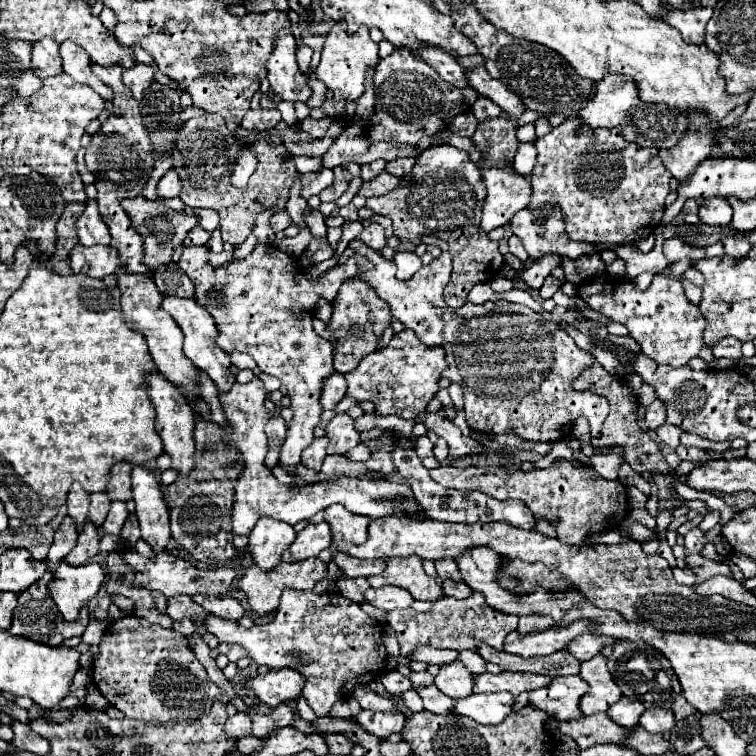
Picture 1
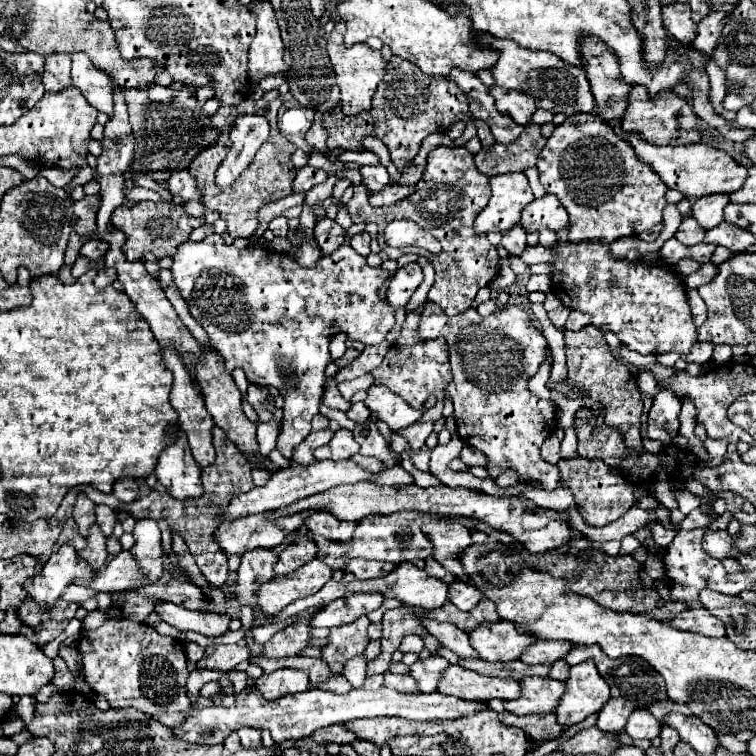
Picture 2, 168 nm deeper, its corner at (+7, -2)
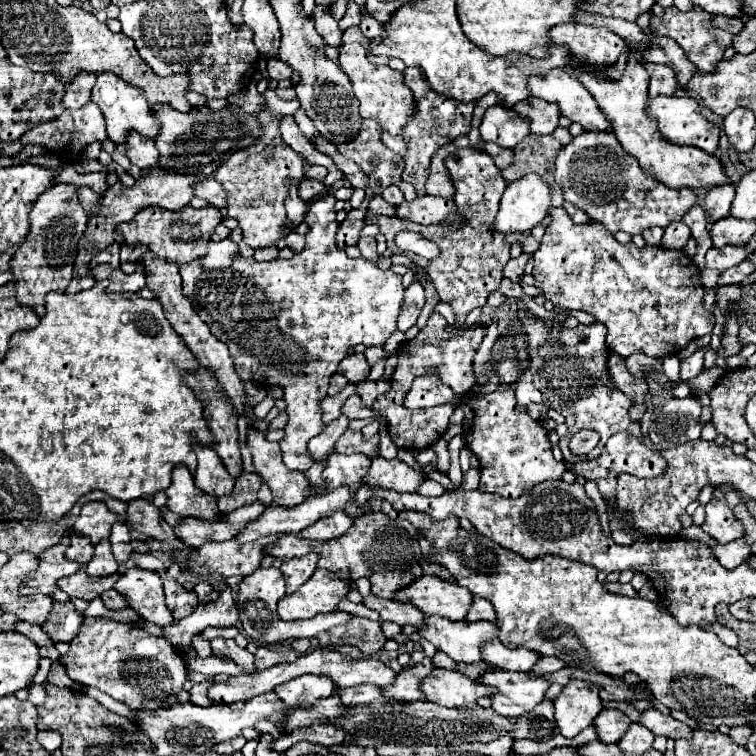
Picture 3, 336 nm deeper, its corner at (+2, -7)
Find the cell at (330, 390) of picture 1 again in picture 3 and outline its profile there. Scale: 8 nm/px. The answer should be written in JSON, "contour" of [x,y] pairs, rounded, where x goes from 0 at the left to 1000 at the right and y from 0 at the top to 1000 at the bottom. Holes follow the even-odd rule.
{"contour":[[[467,521],[467,524],[459,526],[459,532],[454,534],[451,545],[454,545],[459,553],[464,553],[464,556],[467,556],[467,553],[491,553],[491,550],[493,550],[493,542],[485,540],[485,537],[480,537],[480,532],[475,529],[472,521]]]}

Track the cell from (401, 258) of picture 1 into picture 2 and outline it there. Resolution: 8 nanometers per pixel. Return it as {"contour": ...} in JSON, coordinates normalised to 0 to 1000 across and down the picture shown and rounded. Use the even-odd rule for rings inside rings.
{"contour":[[[540,348],[529,353],[516,372],[513,401],[519,406],[534,406],[556,374],[558,374],[558,356],[553,348]]]}

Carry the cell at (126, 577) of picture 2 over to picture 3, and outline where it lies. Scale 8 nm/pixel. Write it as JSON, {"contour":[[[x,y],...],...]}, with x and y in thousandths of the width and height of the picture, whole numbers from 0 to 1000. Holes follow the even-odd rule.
{"contour":[[[107,751],[104,757],[99,757],[99,759],[78,767],[78,778],[86,786],[91,786],[91,788],[102,788],[102,791],[110,791],[110,794],[118,796],[118,794],[134,788],[139,780],[147,780],[155,767],[157,767],[157,759],[136,762],[136,765],[120,765]]]}

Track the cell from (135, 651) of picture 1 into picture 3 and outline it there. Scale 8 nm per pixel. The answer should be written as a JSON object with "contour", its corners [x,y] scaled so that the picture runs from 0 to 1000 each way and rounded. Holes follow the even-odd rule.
{"contour":[[[142,815],[112,817],[94,857],[78,870],[89,894],[104,905],[126,907],[171,937],[221,937],[247,899],[247,881],[237,862],[218,847],[197,841],[184,828],[160,825]]]}

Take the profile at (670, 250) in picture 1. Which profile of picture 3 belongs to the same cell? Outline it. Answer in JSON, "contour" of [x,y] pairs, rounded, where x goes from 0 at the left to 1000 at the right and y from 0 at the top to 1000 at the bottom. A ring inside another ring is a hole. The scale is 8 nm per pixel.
{"contour":[[[985,323],[983,328],[967,328],[967,325],[951,328],[951,331],[938,328],[938,331],[935,331],[935,339],[933,339],[933,349],[935,349],[935,354],[962,357],[962,354],[967,354],[970,349],[978,349],[978,347],[983,347],[985,341],[991,341],[996,333],[999,333],[999,331],[993,331],[988,323]]]}

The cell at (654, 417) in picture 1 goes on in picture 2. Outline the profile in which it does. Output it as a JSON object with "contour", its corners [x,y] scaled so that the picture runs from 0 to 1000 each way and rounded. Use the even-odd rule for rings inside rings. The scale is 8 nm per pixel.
{"contour":[[[870,517],[862,530],[862,541],[857,544],[857,578],[870,581],[876,586],[886,586],[897,573],[897,546],[899,528],[886,517]]]}

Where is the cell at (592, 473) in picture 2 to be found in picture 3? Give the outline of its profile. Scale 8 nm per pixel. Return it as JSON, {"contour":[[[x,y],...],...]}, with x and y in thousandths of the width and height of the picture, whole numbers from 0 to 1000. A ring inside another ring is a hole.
{"contour":[[[816,571],[806,579],[806,585],[800,587],[798,598],[792,606],[782,608],[782,611],[769,611],[769,614],[761,614],[761,627],[769,627],[774,630],[776,635],[784,635],[790,643],[792,643],[792,651],[803,659],[803,661],[813,661],[813,646],[816,646],[816,630],[821,626],[832,626],[844,632],[866,632],[877,627],[882,622],[882,611],[877,608],[877,603],[853,590],[845,579],[840,579],[837,574],[832,571]]]}

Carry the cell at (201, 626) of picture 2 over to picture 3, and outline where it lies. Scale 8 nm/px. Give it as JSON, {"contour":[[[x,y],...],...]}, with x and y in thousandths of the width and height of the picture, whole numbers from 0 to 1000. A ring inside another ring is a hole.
{"contour":[[[187,751],[168,754],[152,770],[152,780],[160,788],[168,788],[168,802],[179,807],[189,820],[208,828],[221,828],[231,823],[226,807],[218,802],[216,770],[208,757]]]}

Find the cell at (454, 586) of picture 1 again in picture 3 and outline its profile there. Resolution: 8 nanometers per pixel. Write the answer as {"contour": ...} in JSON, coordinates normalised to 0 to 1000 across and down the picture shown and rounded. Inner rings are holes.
{"contour":[[[628,791],[626,804],[618,812],[618,820],[644,820],[644,823],[655,825],[655,807],[649,804],[649,799],[644,794]]]}

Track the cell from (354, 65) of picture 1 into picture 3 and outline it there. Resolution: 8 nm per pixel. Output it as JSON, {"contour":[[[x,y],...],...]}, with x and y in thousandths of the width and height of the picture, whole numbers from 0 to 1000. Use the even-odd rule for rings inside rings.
{"contour":[[[467,34],[467,37],[456,40],[454,42],[454,61],[448,69],[448,87],[464,103],[470,127],[478,135],[478,140],[475,140],[478,153],[507,164],[507,188],[517,198],[522,198],[528,206],[533,206],[538,201],[538,190],[533,185],[533,169],[538,167],[541,159],[546,159],[546,153],[552,148],[552,138],[546,132],[546,122],[536,114],[530,95],[517,93],[515,87],[491,85],[485,79],[485,58],[491,58],[491,56],[488,56],[488,50],[480,48],[478,37]]]}

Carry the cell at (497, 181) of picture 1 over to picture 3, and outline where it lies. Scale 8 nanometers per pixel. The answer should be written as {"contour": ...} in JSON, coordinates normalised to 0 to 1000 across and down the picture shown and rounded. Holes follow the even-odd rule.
{"contour":[[[697,230],[673,241],[663,262],[663,275],[655,291],[657,307],[700,307],[726,280],[729,246],[708,230]]]}

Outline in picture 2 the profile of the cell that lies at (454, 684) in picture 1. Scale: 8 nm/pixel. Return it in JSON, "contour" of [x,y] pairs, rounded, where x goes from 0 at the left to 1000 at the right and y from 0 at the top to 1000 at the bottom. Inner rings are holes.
{"contour":[[[566,869],[558,874],[550,874],[542,882],[542,893],[553,901],[553,911],[558,917],[574,917],[579,909],[579,898],[585,896],[585,888],[590,888],[595,877],[587,869]]]}

